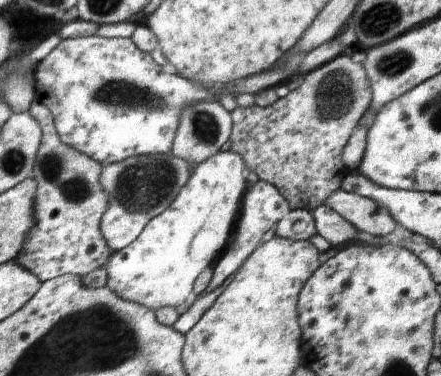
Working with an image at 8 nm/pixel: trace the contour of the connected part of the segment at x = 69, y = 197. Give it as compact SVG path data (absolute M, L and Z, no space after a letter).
M34 100L28 111L43 127L43 139L39 149L39 155L36 156L36 164L33 166L31 177L38 183L36 195L36 228L29 233L29 239L25 241L24 248L20 255L16 256L16 261L25 269L32 271L42 282L52 280L53 278L69 275L87 275L89 271L94 271L109 261L112 250L107 245L100 229L101 218L105 215L107 209L107 195L101 187L101 169L102 164L90 158L88 154L81 153L73 146L67 145L60 137L56 129L55 118L51 110L42 102Z

